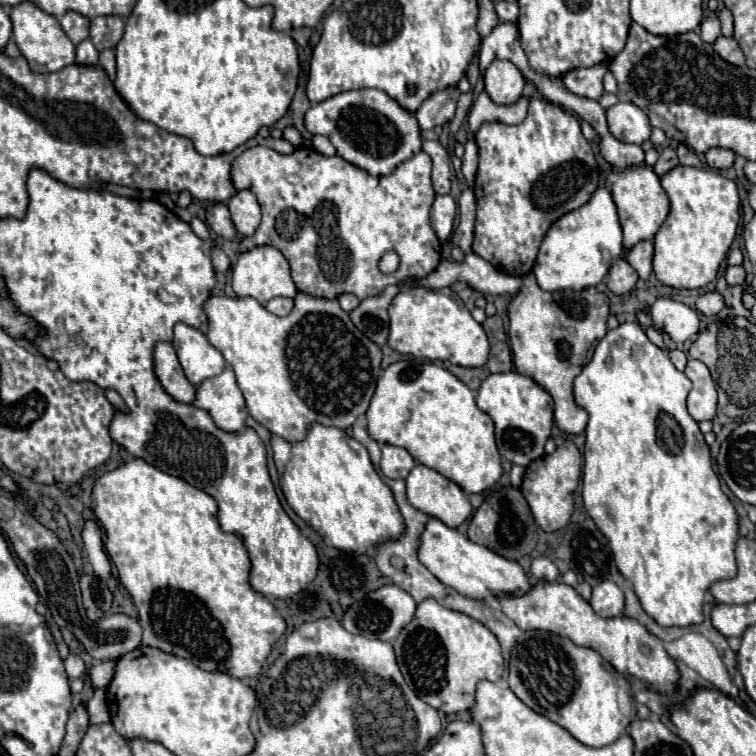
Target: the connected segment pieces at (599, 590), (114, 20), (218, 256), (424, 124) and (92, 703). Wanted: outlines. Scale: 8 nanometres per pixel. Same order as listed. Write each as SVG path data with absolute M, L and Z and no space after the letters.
M601 581L597 587L593 587L589 603L601 617L623 615L623 591L613 581Z
M115 15L95 17L91 21L91 35L89 35L89 39L97 47L97 51L115 49L117 41L121 41L121 33L123 33L121 17L115 17Z
M219 247L213 249L213 253L211 253L211 261L213 261L213 267L215 267L219 273L225 273L225 271L231 267L229 257L227 257Z
M449 87L445 91L437 91L429 99L425 99L423 105L415 111L421 131L433 129L435 125L445 125L455 115L459 95L461 93L457 87Z
M95 689L93 697L87 703L87 713L89 713L89 721L91 723L109 723L109 711L105 705L105 689Z

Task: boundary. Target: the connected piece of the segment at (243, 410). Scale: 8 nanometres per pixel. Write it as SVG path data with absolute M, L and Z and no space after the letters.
M227 367L221 375L205 379L195 393L195 407L205 409L213 423L225 431L241 431L247 419L247 407L241 389L235 383L233 369Z

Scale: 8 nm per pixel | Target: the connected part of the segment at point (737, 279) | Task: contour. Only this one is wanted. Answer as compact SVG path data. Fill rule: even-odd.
M727 267L725 279L727 279L727 285L731 285L731 287L743 285L745 283L745 269L743 267Z

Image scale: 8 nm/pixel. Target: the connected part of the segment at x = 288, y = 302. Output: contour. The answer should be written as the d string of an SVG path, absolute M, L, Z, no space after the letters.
M277 297L277 299L271 299L265 307L267 307L267 311L271 311L273 315L289 315L291 309L293 309L293 299Z

